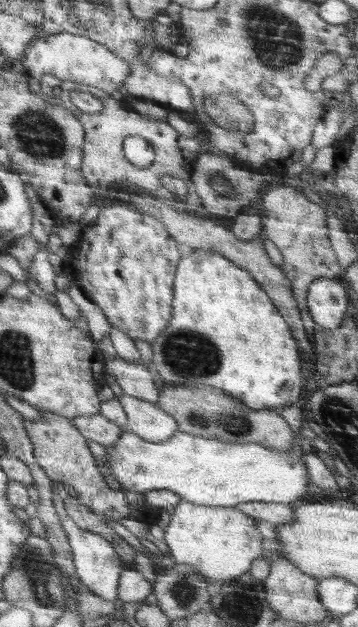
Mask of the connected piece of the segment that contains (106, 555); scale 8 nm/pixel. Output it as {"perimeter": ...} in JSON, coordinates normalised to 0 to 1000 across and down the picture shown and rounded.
{"perimeter":[[[148,781],[148,797],[154,797],[154,810],[170,821],[170,833],[190,852],[196,866],[204,872],[207,895],[218,906],[218,917],[240,936],[263,947],[285,949],[288,954],[327,962],[335,954],[335,928],[341,915],[355,907],[355,901],[338,887],[327,882],[321,871],[307,861],[299,861],[282,852],[237,845],[215,836],[212,829],[198,826],[184,809],[184,801]]]}

